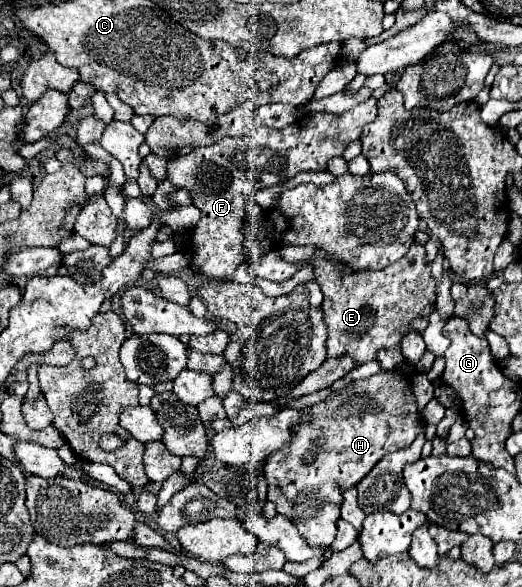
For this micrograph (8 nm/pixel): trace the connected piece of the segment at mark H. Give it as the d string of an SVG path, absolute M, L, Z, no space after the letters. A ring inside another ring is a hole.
M385 370L371 378L357 380L355 384L333 392L327 400L313 404L309 408L309 426L301 426L301 430L297 430L293 446L289 446L289 450L281 450L281 454L273 454L273 458L267 458L263 468L267 480L267 500L275 504L277 514L285 516L311 546L331 546L337 534L343 492L355 488L385 454L409 446L419 432L419 410L405 372Z

